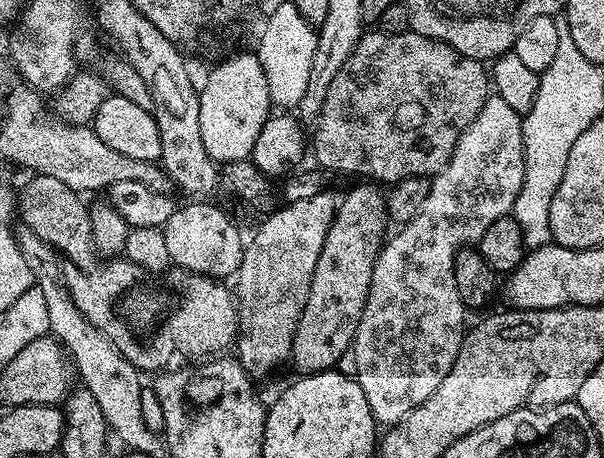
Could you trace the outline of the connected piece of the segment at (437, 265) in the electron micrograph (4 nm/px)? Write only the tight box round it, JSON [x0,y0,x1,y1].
[351,95,525,427]

